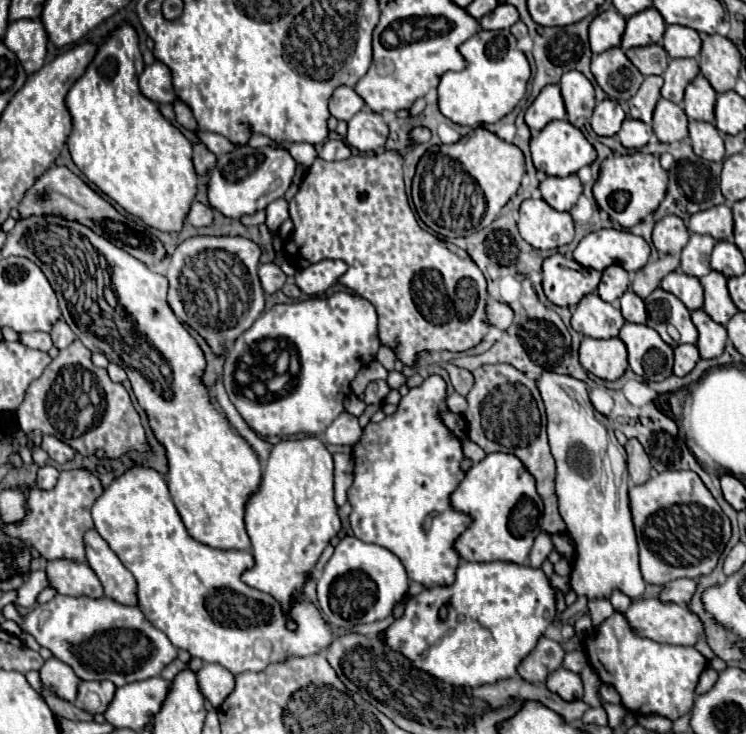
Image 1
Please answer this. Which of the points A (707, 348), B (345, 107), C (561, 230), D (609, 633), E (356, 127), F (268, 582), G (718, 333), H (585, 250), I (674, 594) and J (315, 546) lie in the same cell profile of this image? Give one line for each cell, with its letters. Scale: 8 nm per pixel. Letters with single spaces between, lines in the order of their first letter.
A G
B
C
D
E
F J
H
I

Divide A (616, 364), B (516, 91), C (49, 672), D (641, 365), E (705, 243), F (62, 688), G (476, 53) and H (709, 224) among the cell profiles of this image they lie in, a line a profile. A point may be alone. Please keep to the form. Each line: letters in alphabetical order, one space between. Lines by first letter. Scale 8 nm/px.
A
B G
C F
D
E
H

